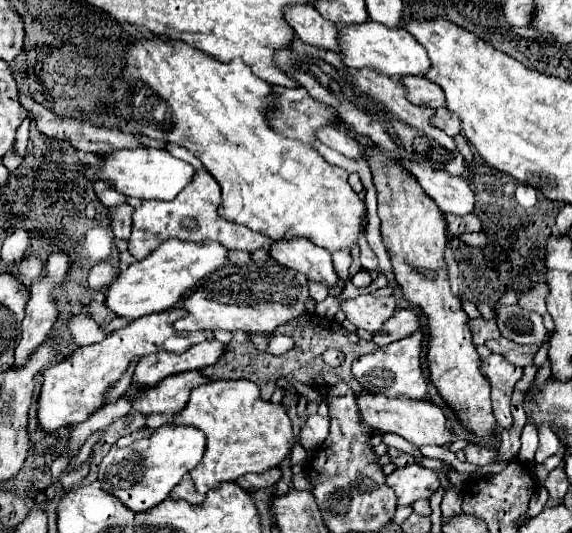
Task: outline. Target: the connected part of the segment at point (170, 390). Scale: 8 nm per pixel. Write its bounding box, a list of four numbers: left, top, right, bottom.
[133,372,211,416]

